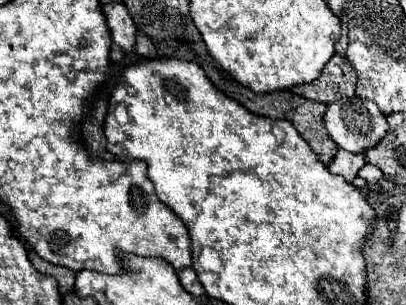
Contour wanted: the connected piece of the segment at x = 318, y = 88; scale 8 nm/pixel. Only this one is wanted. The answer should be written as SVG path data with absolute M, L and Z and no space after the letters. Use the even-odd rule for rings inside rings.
M334 55L318 79L304 83L304 85L294 85L290 91L306 99L332 103L342 97L352 97L354 83L356 83L356 71L348 63L348 59Z

